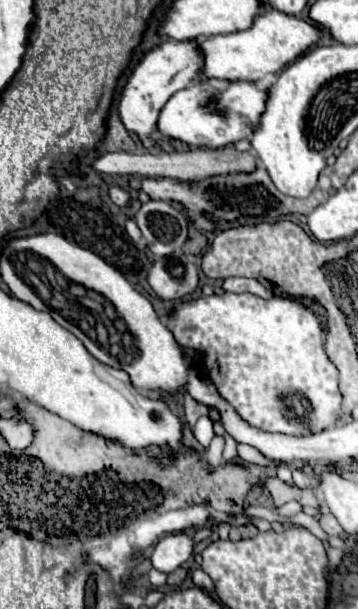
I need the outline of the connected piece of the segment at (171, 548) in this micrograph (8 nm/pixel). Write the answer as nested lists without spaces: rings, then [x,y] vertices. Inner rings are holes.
[[[174,532],[174,534],[166,534],[158,540],[156,548],[152,550],[152,566],[160,572],[174,572],[180,564],[184,564],[194,550],[196,542],[188,532]]]

